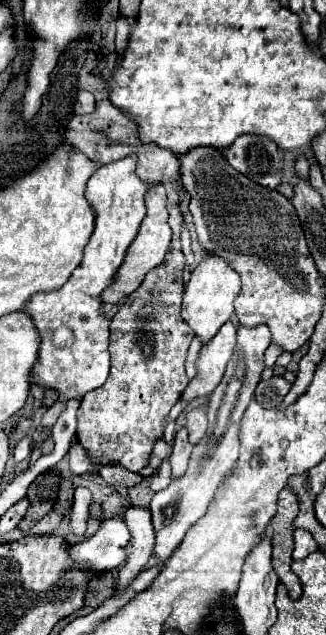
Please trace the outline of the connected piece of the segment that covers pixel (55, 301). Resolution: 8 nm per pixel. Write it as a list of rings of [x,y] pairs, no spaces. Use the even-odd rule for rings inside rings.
[[[134,155],[102,165],[90,177],[86,199],[96,211],[96,229],[84,247],[82,263],[60,289],[36,293],[24,305],[24,311],[30,315],[40,335],[38,361],[32,367],[32,381],[36,385],[58,389],[64,397],[82,397],[88,391],[104,385],[108,379],[110,319],[106,319],[102,313],[100,295],[114,281],[114,275],[124,261],[126,249],[134,241],[146,215],[144,193],[146,183],[136,175]]]

